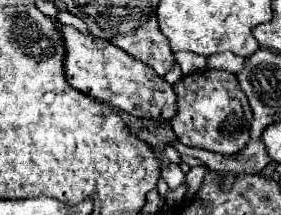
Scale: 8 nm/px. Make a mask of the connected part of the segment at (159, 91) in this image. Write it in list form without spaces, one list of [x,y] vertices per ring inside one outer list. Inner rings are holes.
[[[58,24],[56,30],[62,36],[64,42],[64,72],[66,72],[66,82],[100,100],[110,102],[112,106],[140,116],[140,118],[152,118],[152,120],[170,120],[176,114],[176,94],[172,86],[160,78],[154,76],[154,70],[142,64],[140,60],[134,60],[130,54],[122,52],[120,48],[114,48],[114,44],[106,40],[92,38],[92,34],[82,34],[80,30]]]

